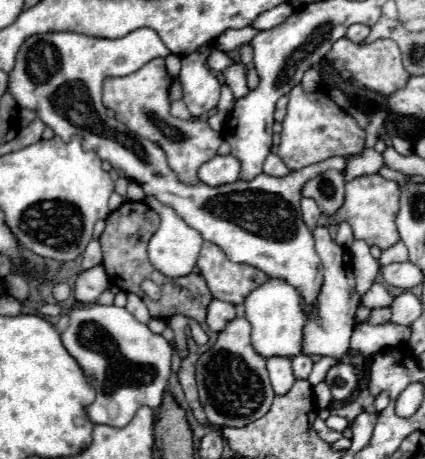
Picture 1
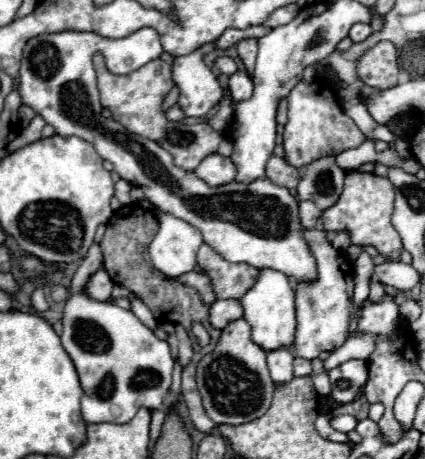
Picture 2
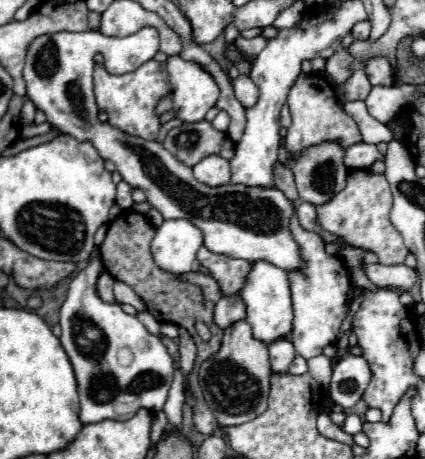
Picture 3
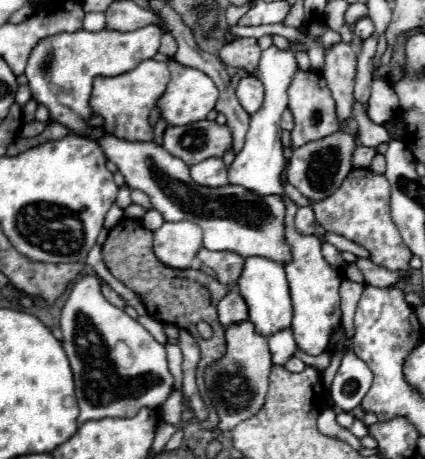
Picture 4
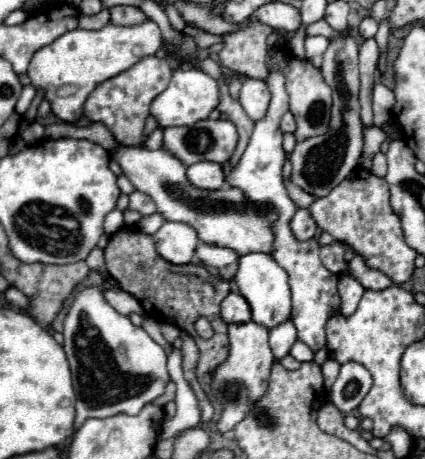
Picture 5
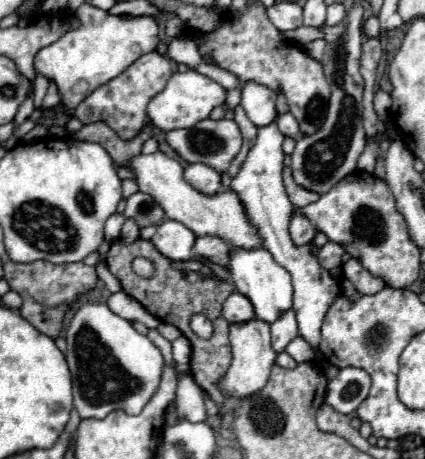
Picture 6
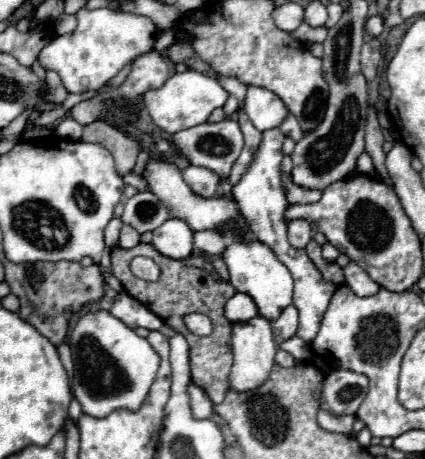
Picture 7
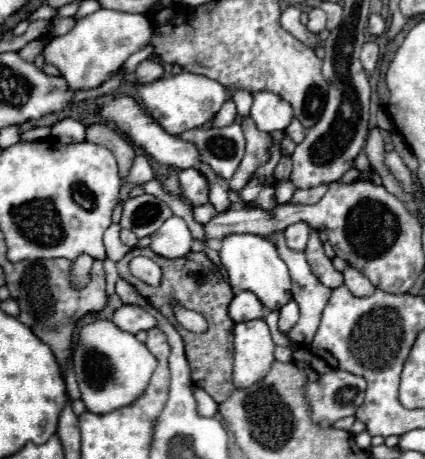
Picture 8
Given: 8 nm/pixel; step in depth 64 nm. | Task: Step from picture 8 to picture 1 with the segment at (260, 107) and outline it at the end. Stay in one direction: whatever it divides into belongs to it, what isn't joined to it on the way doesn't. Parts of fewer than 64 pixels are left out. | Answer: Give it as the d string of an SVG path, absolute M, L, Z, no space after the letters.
M232 64L228 66L224 72L224 82L230 86L230 90L234 92L234 98L240 98L240 96L246 96L250 90L246 86L246 68L242 64Z

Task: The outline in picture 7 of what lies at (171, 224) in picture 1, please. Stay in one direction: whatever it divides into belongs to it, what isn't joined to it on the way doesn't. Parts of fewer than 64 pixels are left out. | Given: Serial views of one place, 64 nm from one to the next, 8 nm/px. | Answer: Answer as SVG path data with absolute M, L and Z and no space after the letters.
M168 218L160 228L154 230L152 246L168 258L184 260L192 254L192 230L182 220Z

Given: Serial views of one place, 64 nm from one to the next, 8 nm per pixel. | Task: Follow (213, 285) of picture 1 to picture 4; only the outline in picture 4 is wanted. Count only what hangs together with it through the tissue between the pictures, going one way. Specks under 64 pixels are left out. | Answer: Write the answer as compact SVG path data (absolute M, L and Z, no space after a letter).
M202 248L198 252L198 258L204 266L210 266L214 270L216 280L224 286L234 286L244 268L244 258L236 256L234 252L212 252Z

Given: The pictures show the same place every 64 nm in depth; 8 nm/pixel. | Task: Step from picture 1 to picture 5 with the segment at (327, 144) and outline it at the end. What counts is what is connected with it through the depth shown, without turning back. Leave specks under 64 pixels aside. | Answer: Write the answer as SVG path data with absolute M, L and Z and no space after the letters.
M290 56L288 64L282 64L286 76L286 90L290 96L290 112L296 118L296 142L302 142L312 136L320 136L328 132L330 124L330 108L332 108L332 88L328 88L326 80L320 76L320 70L314 68L310 62L300 62Z

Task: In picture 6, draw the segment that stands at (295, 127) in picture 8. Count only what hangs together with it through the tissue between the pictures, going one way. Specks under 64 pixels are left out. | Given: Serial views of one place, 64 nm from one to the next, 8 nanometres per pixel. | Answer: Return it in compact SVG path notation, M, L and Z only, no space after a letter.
M286 112L284 116L280 116L280 118L278 118L278 128L280 128L280 132L282 132L284 136L300 138L300 128L298 128L298 122L296 122L296 118L294 118L290 112Z

